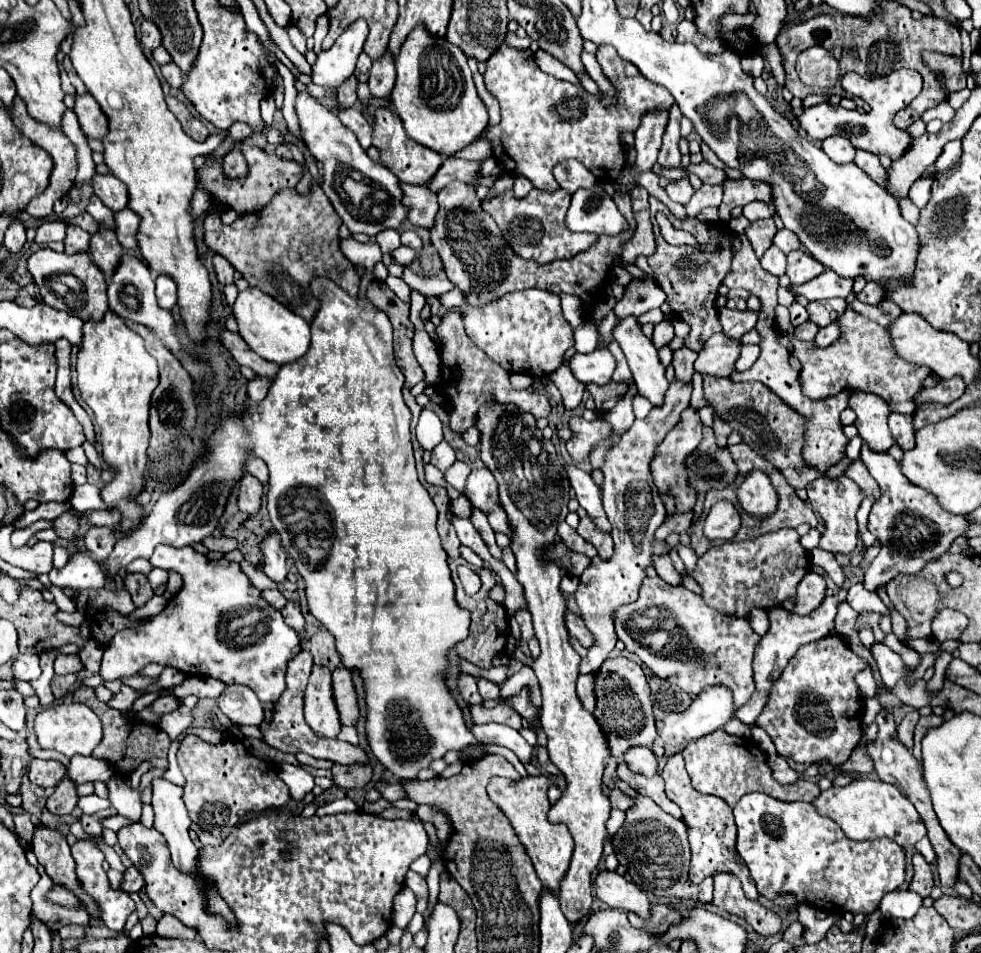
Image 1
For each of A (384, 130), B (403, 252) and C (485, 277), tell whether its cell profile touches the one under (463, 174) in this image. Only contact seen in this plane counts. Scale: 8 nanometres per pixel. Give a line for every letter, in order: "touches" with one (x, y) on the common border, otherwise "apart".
A: touches (435, 173)
B: apart
C: touches (453, 181)

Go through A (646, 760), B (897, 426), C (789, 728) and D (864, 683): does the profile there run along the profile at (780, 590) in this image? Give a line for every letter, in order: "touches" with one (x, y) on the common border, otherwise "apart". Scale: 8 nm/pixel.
A: apart
B: apart
C: apart
D: apart

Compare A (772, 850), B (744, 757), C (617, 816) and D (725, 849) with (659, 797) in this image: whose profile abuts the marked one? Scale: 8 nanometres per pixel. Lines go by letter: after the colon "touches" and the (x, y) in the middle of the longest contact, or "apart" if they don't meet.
A: apart
B: apart
C: apart
D: touches (668, 797)

